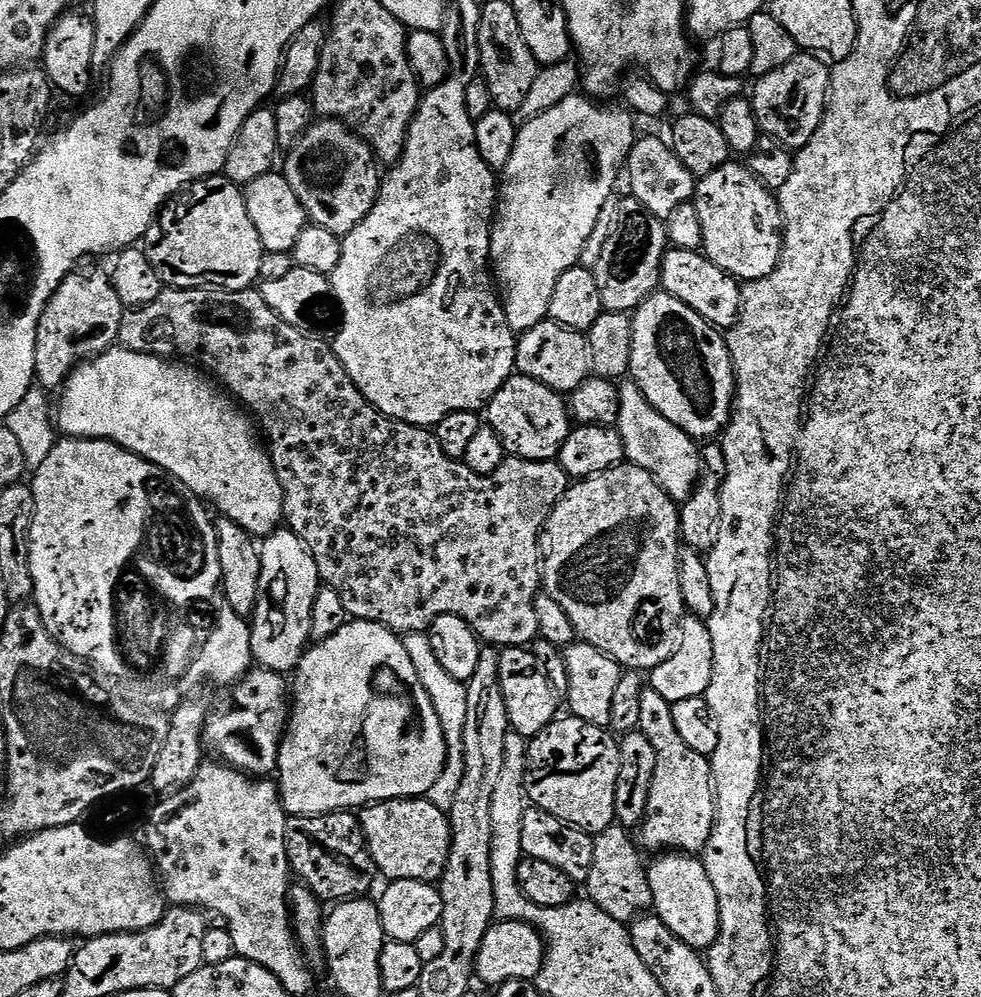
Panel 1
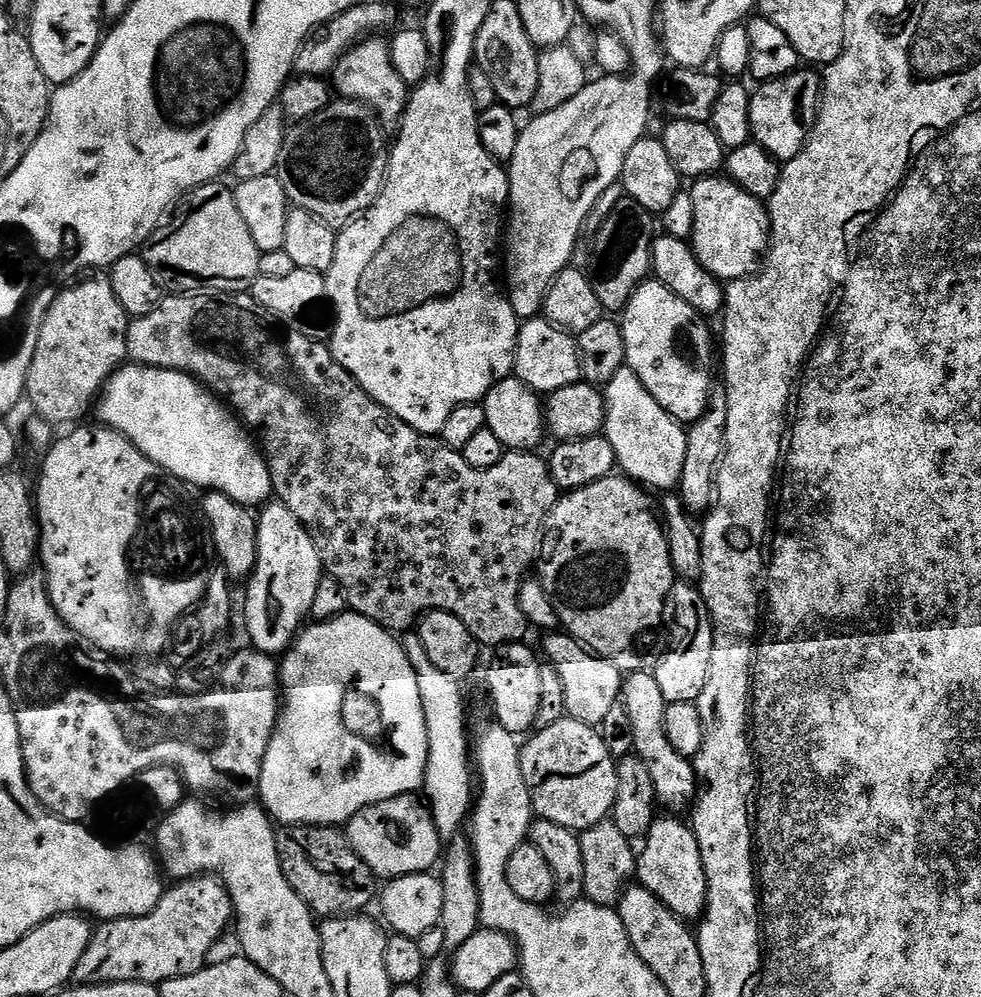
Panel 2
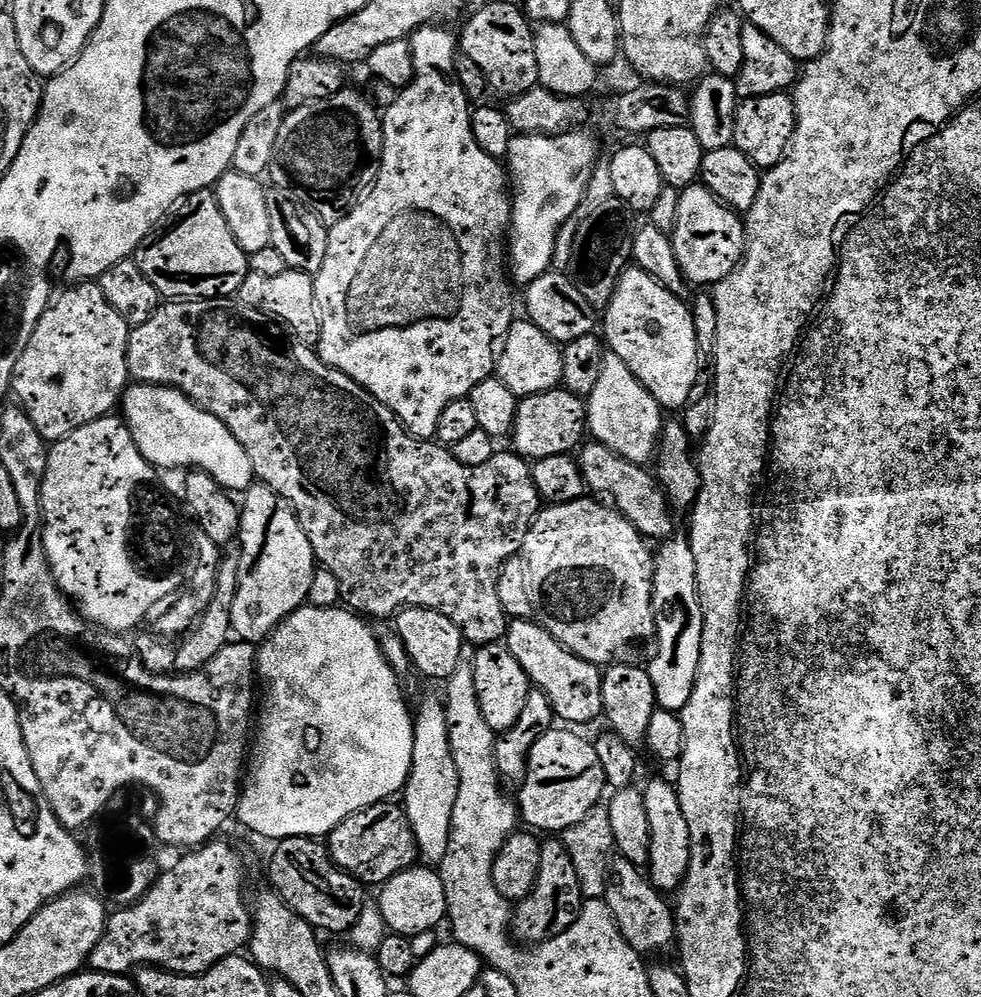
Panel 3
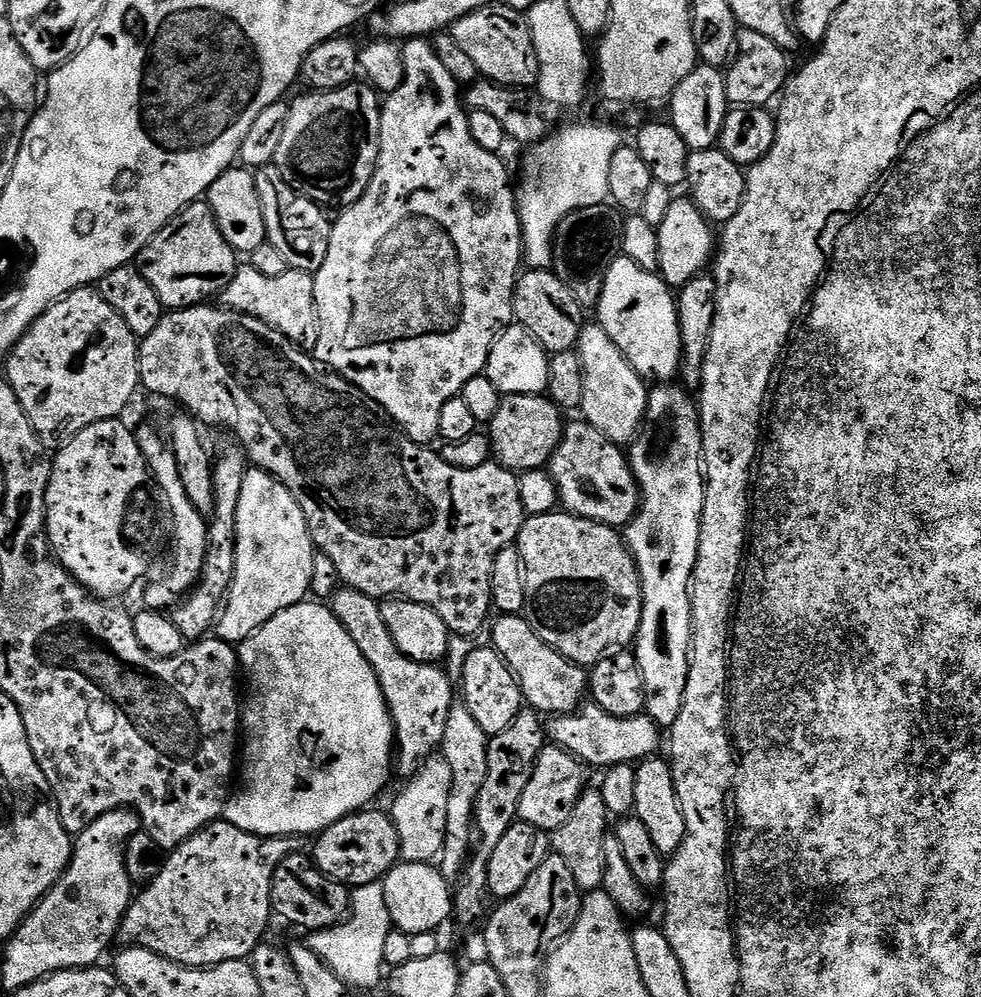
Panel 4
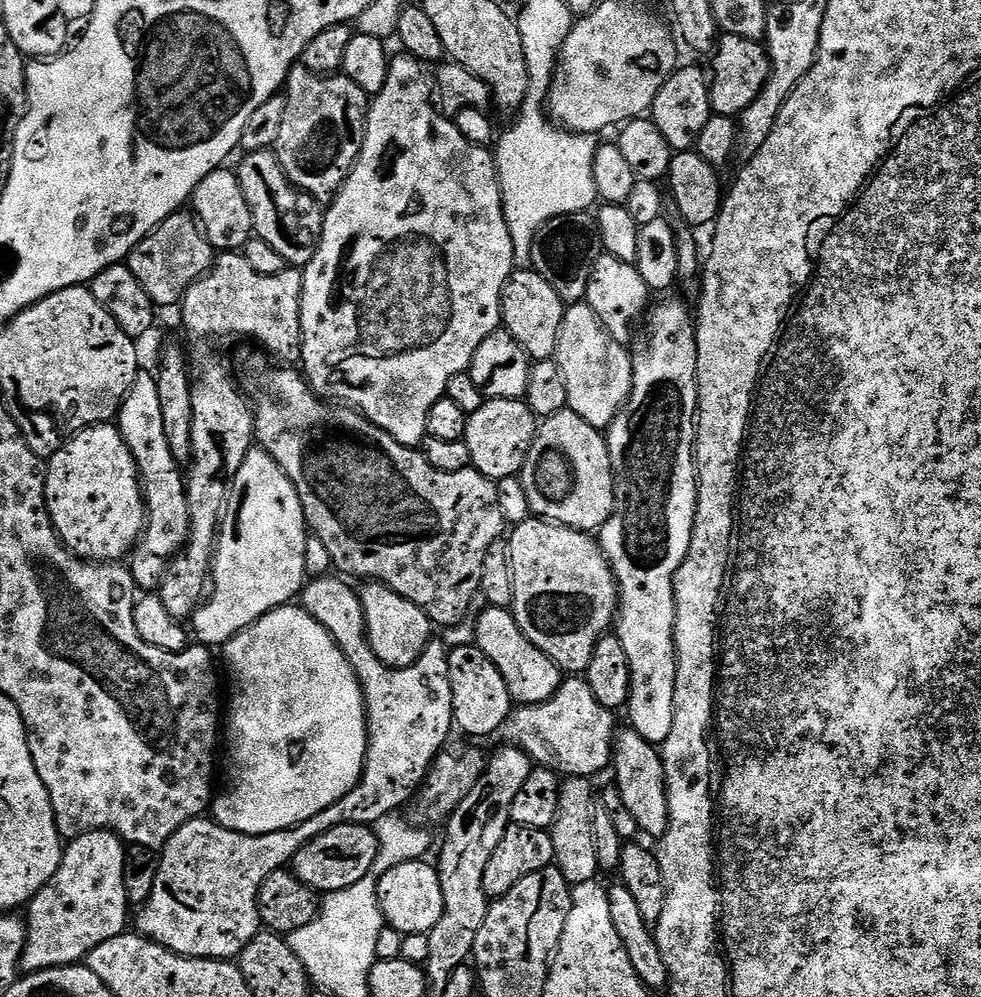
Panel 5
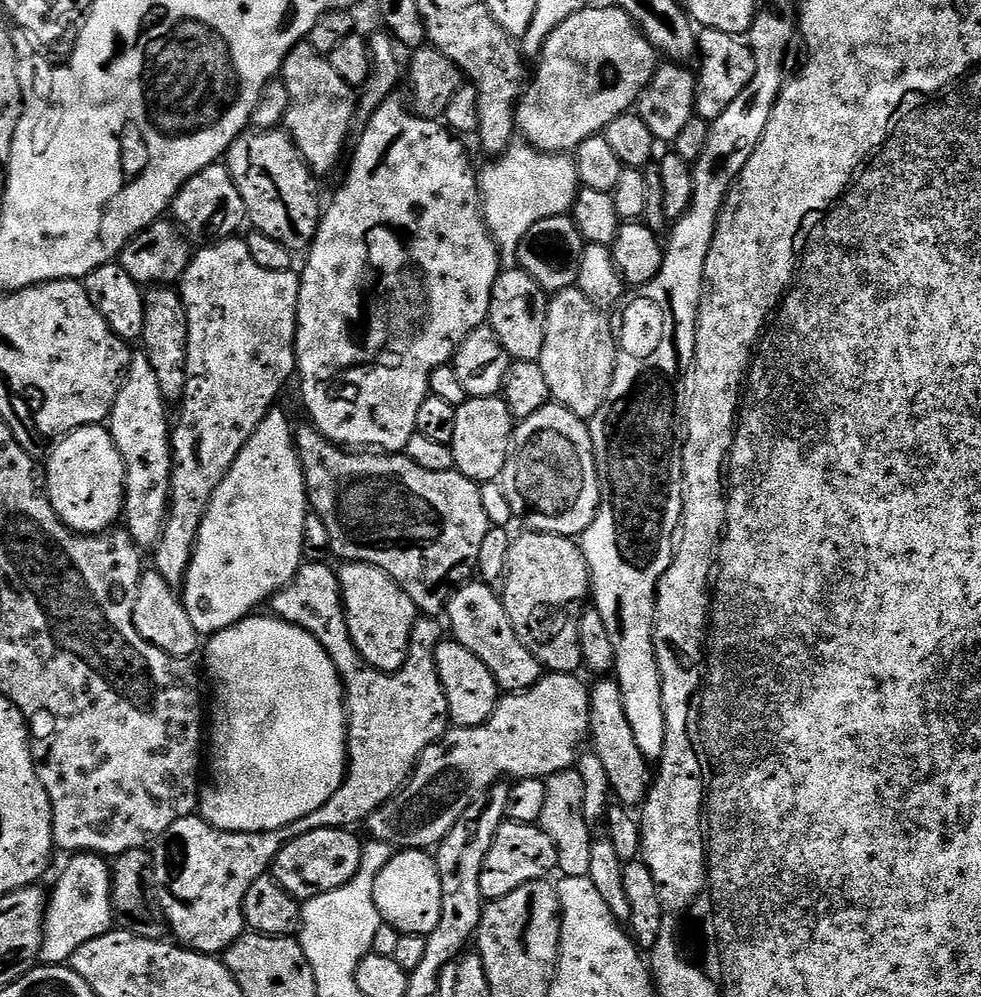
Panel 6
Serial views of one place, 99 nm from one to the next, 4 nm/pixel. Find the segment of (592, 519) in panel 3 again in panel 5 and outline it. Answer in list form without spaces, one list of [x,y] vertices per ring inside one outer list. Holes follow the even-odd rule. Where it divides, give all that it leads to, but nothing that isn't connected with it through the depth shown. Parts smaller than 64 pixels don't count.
[[[543,518],[523,520],[522,523],[515,525],[511,532],[510,539],[508,540],[508,553],[510,554],[512,577],[514,578],[514,598],[512,599],[512,607],[510,609],[512,616],[518,622],[522,634],[526,634],[526,638],[530,638],[530,642],[534,642],[534,646],[538,646],[538,650],[542,650],[542,654],[549,656],[560,667],[561,672],[565,674],[587,673],[590,666],[590,658],[594,654],[594,646],[613,627],[618,615],[616,576],[612,572],[611,566],[608,565],[607,558],[604,557],[604,551],[600,549],[599,543],[589,533],[580,532],[577,528],[567,528],[564,524],[553,524]]]

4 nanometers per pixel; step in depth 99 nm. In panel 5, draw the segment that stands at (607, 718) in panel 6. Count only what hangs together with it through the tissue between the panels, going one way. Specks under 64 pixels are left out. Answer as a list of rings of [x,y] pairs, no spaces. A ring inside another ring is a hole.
[[[630,726],[621,727],[616,733],[610,768],[616,771],[614,787],[622,794],[624,808],[634,814],[637,829],[653,838],[663,836],[668,827],[668,787],[661,749],[646,742],[646,738]]]

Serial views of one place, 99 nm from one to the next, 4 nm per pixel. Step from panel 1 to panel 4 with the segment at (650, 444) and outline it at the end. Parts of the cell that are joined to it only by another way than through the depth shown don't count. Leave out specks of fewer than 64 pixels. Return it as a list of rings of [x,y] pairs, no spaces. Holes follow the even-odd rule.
[[[598,322],[585,323],[580,331],[578,351],[584,371],[583,419],[597,428],[607,440],[621,446],[631,445],[644,423],[644,411],[648,405],[649,389],[645,381],[632,369],[622,350],[614,346],[614,338],[610,338]]]

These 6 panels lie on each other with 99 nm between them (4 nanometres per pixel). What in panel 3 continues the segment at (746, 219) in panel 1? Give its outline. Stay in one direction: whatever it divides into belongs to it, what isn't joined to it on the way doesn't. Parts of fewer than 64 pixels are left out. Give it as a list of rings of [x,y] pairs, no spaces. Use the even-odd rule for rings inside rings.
[[[697,182],[683,189],[678,204],[678,222],[670,233],[674,254],[689,285],[722,282],[744,258],[748,248],[748,229],[741,213],[728,208],[703,183]]]

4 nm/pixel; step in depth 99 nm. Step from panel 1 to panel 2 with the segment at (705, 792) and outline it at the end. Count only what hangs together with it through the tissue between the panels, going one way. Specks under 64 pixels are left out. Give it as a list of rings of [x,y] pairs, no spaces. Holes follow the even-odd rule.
[[[641,670],[627,673],[620,688],[620,704],[630,716],[630,730],[634,730],[634,752],[642,758],[642,762],[646,762],[646,770],[650,770],[650,782],[654,782],[659,807],[669,813],[680,814],[684,807],[685,809],[689,807],[696,793],[698,787],[696,769],[693,761],[687,756],[678,754],[678,750],[670,746],[670,738],[666,738],[664,729],[666,702],[662,698],[662,689],[658,686],[655,671]]]

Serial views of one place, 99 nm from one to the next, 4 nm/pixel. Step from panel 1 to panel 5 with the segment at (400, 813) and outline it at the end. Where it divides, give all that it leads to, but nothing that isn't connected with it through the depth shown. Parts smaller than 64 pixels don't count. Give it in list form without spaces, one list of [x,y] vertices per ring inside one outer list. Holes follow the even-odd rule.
[[[343,824],[306,842],[306,846],[302,846],[302,850],[298,850],[298,854],[292,859],[290,868],[313,892],[327,894],[346,890],[346,886],[354,886],[354,882],[366,878],[370,866],[374,866],[374,858],[378,858],[378,838],[375,831],[367,824]]]

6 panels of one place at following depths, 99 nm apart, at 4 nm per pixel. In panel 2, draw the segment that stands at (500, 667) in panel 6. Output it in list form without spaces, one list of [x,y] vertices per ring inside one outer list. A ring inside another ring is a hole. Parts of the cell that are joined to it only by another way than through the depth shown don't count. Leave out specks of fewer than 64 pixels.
[[[556,630],[545,636],[548,637],[544,640],[543,659],[552,665],[562,682],[567,719],[599,726],[602,718],[606,718],[606,714],[610,714],[610,710],[620,704],[620,688],[624,684],[620,668],[614,666],[614,662],[610,662],[605,656],[597,656],[588,651],[583,644],[563,631]]]

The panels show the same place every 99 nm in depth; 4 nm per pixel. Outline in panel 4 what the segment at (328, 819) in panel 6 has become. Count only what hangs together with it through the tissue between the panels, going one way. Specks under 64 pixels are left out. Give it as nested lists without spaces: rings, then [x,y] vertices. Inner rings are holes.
[[[342,586],[332,596],[330,607],[338,622],[346,626],[350,638],[358,642],[358,650],[362,650],[366,662],[370,662],[374,674],[380,679],[388,703],[388,712],[392,716],[392,726],[396,730],[394,764],[404,778],[411,777],[444,743],[446,718],[450,718],[454,703],[452,684],[443,672],[443,667],[419,664],[406,658],[406,654],[398,650],[380,613],[380,604],[374,598]],[[227,822],[209,824],[207,828],[203,828],[201,832],[194,834],[186,842],[182,842],[182,846],[173,848],[167,853],[164,865],[160,867],[160,872],[152,880],[152,883],[141,891],[144,892],[141,896],[139,893],[132,903],[128,905],[126,914],[120,923],[119,943],[134,948],[145,948],[170,962],[182,965],[183,968],[213,968],[215,964],[221,964],[222,962],[248,960],[252,955],[252,951],[265,939],[264,931],[268,928],[268,919],[273,919],[274,916],[272,910],[272,879],[274,878],[274,870],[278,870],[278,866],[293,852],[301,851],[302,845],[300,844],[301,841],[296,838],[255,836],[249,832],[238,830],[238,826]]]

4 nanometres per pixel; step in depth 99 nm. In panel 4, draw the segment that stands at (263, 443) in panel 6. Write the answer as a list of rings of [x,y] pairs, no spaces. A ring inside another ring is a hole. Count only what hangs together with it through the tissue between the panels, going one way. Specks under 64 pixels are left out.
[[[249,467],[238,498],[236,573],[215,625],[215,635],[230,645],[239,645],[241,640],[270,622],[270,618],[301,603],[310,592],[316,555],[302,506],[294,502],[290,490],[261,468]]]

